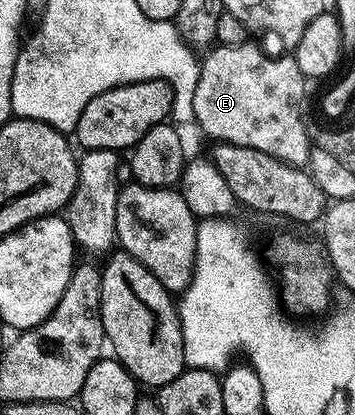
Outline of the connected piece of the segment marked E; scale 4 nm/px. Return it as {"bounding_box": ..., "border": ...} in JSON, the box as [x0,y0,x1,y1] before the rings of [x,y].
{"bounding_box":[194,44,310,168],"border":[[[245,44],[242,46],[222,46],[217,45],[215,48],[209,49],[205,58],[200,62],[200,75],[198,76],[198,88],[194,88],[194,122],[200,125],[200,130],[206,137],[212,138],[216,142],[229,142],[230,144],[238,144],[246,148],[254,148],[258,152],[266,152],[270,156],[274,156],[282,162],[288,162],[291,166],[304,168],[310,162],[310,130],[304,127],[304,122],[300,119],[300,105],[304,102],[304,85],[306,79],[304,73],[298,68],[295,57],[284,56],[288,58],[272,59],[270,55],[263,54],[258,47],[253,44]]]}

